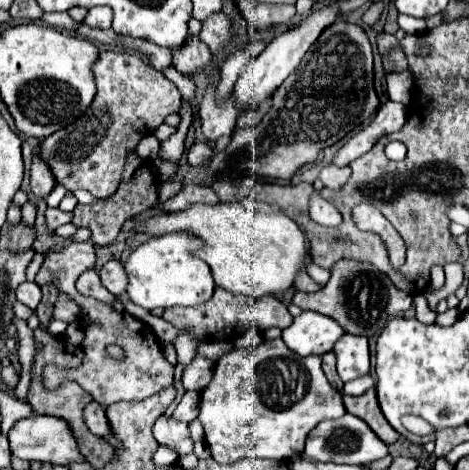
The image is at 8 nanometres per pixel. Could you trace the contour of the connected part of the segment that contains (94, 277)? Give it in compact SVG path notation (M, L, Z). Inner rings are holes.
M87 270L81 274L81 278L77 280L77 290L85 296L91 296L91 298L97 298L105 304L113 304L117 298L101 284L101 278L95 270Z

